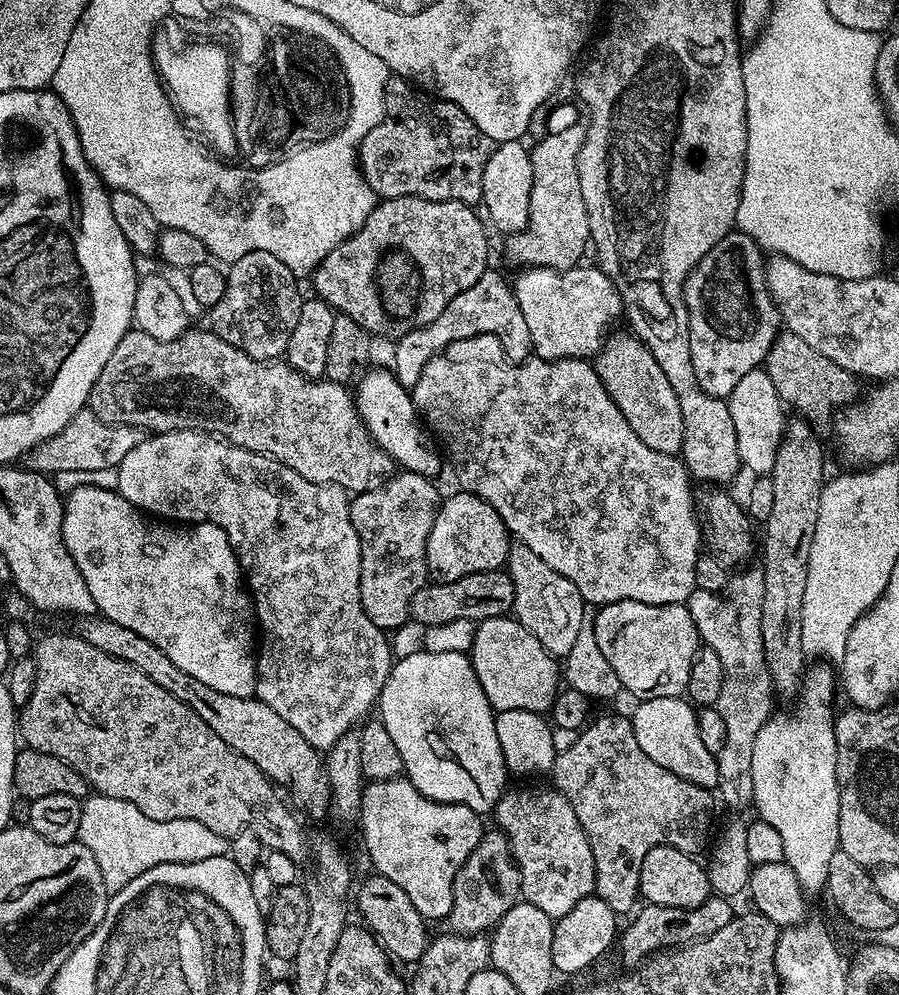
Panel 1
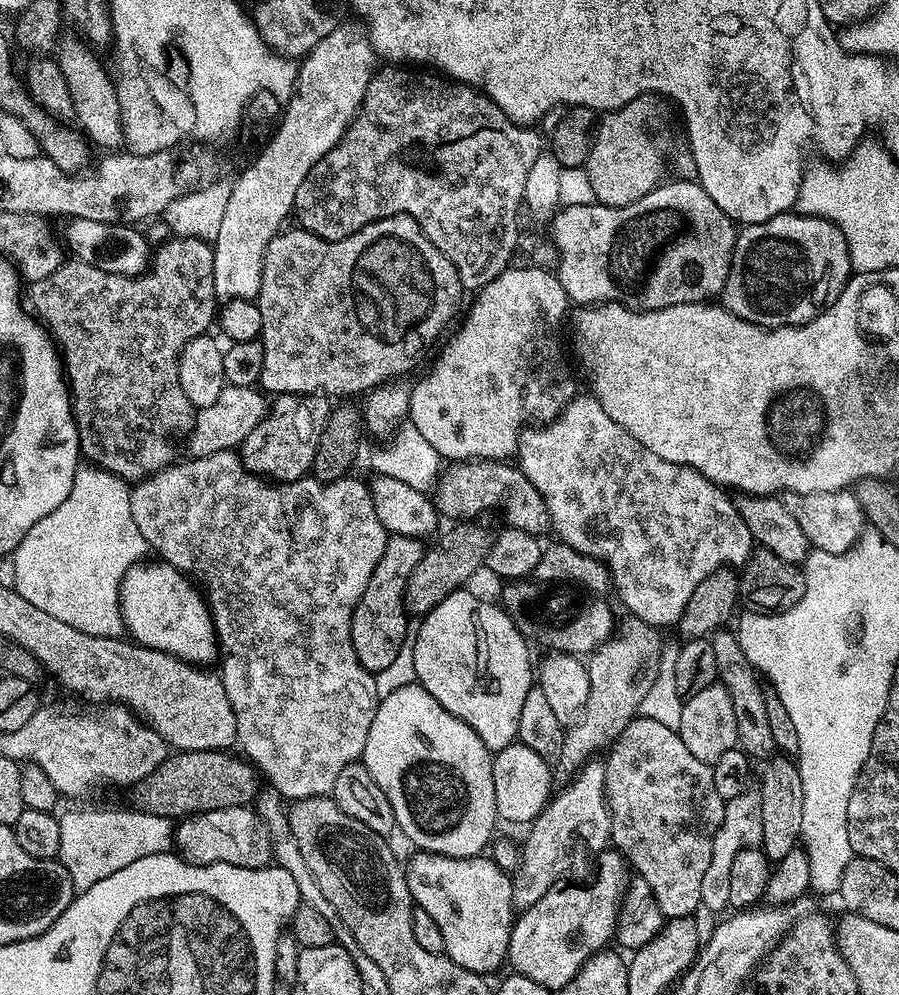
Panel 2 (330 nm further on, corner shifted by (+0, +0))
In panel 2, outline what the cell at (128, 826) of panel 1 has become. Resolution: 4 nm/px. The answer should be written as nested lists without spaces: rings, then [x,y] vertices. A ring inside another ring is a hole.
[[[84,808],[81,812],[59,813],[60,854],[59,861],[70,874],[70,882],[77,893],[85,892],[94,882],[118,874],[130,862],[146,858],[150,854],[167,852],[173,846],[174,824],[169,817],[150,814],[139,810],[119,812],[116,808],[96,808],[91,812]]]

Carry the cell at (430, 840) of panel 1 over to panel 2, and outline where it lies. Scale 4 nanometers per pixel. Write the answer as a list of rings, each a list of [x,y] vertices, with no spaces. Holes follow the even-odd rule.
[[[433,852],[411,853],[413,856],[406,860],[404,877],[412,895],[413,905],[426,910],[434,918],[434,923],[442,930],[445,942],[443,955],[448,956],[458,966],[471,972],[489,974],[505,967],[510,946],[510,934],[514,923],[512,906],[512,878],[505,869],[501,868],[495,859],[487,855],[467,856],[466,858],[450,858]]]

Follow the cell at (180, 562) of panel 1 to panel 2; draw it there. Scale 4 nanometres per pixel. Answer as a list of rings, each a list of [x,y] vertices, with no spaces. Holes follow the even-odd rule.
[[[141,562],[129,570],[120,587],[120,613],[124,619],[127,635],[144,648],[153,648],[170,656],[176,656],[180,660],[185,660],[187,664],[211,665],[211,660],[217,659],[218,656],[218,641],[211,611],[204,603],[203,597],[186,584],[188,582],[184,574],[176,568],[163,562],[148,563]]]

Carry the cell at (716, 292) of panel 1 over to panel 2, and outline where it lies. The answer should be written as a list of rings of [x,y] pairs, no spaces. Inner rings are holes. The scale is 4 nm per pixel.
[[[789,210],[761,224],[749,224],[739,229],[732,251],[730,274],[722,293],[722,304],[732,315],[760,328],[791,328],[810,322],[819,312],[825,312],[838,294],[842,294],[851,275],[853,270],[846,234],[838,230],[835,222],[817,216],[801,216]]]

